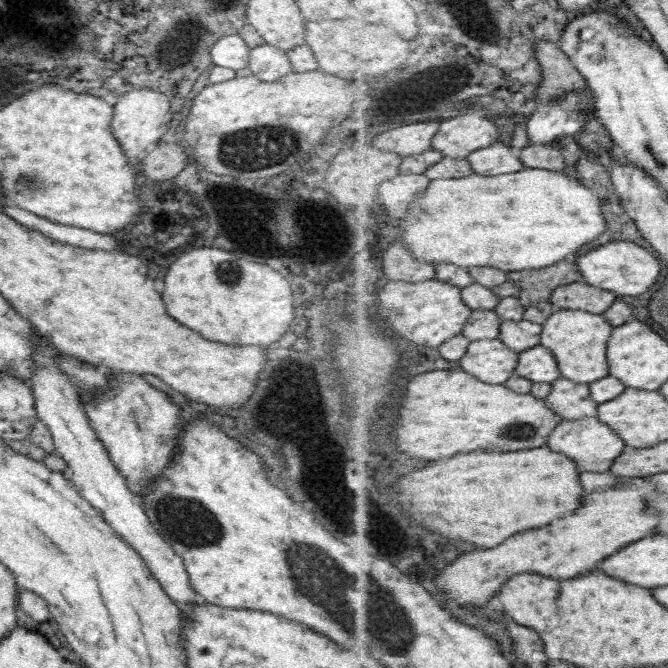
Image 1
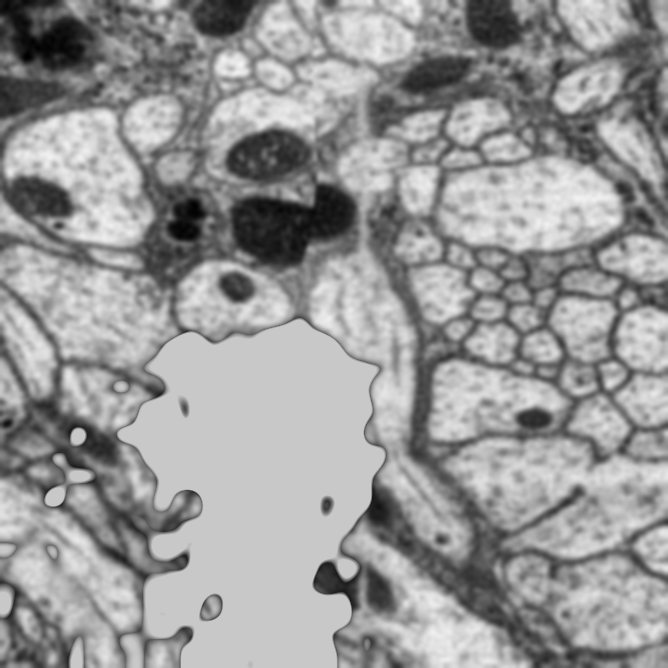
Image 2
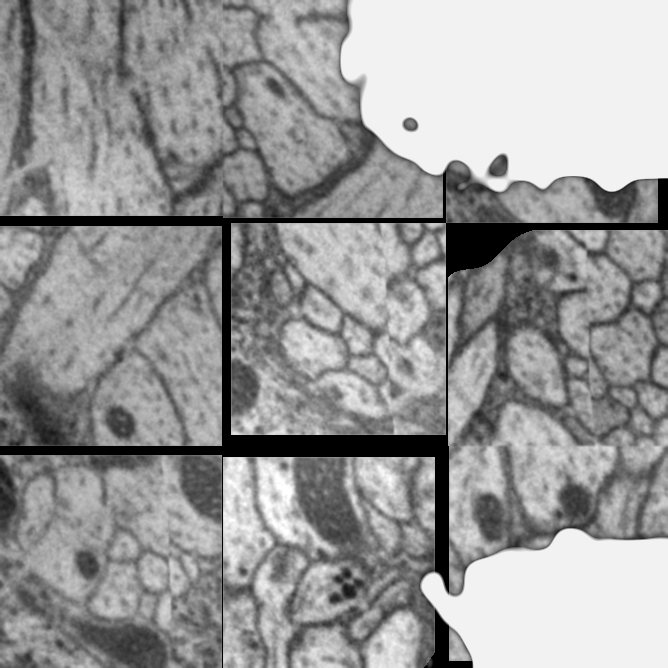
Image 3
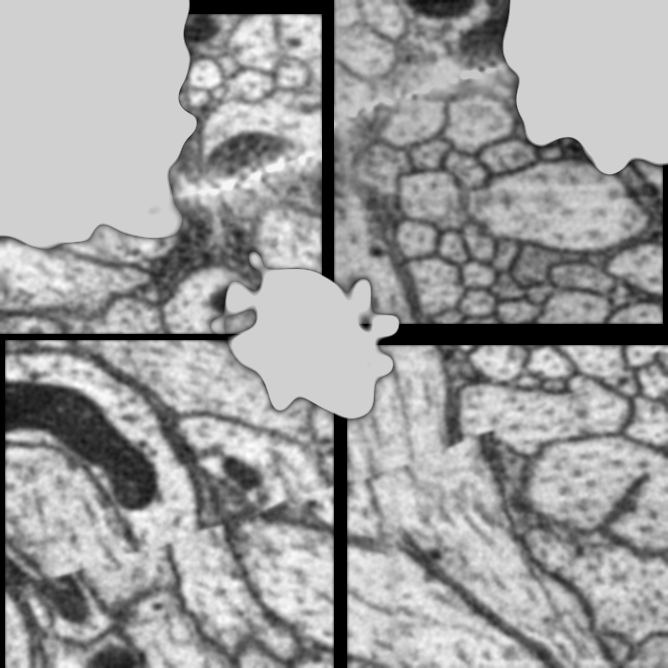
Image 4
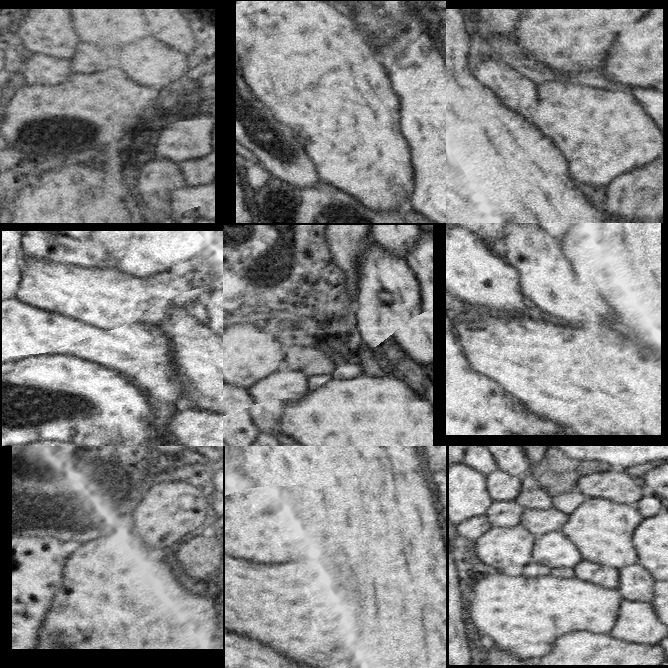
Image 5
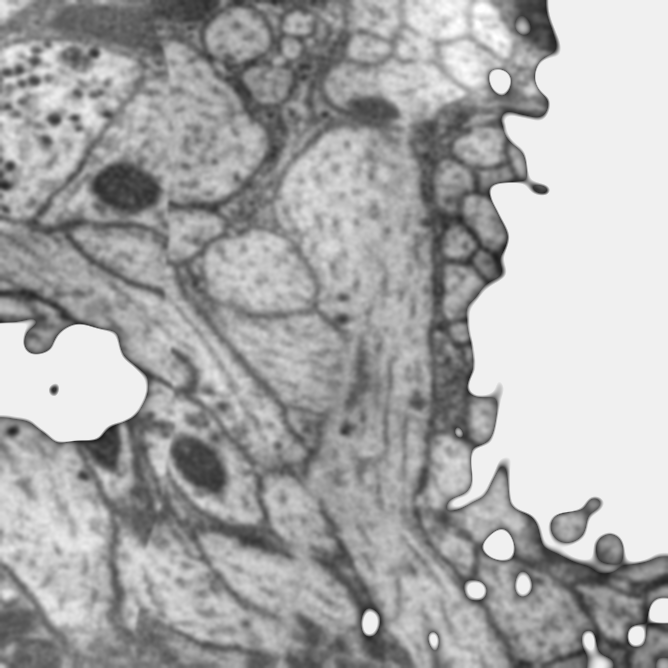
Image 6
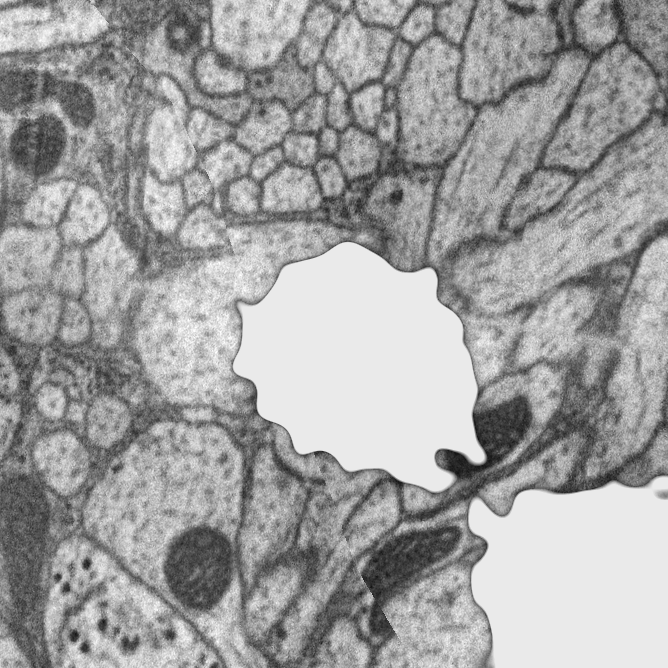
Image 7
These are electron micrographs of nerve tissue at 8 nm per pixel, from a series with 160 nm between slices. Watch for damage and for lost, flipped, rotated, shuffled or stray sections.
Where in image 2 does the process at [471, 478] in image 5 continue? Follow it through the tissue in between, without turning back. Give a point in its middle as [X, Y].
[442, 292]

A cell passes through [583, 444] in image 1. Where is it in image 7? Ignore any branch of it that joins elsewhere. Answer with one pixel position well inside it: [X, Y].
[453, 16]

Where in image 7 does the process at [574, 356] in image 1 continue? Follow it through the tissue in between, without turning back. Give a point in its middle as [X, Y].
[356, 50]

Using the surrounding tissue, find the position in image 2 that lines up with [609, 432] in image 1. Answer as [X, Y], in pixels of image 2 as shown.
[611, 420]

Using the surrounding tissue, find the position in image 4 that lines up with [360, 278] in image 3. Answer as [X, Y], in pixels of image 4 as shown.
[497, 205]

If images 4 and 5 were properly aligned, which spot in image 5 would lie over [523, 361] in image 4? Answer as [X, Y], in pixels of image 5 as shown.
[529, 553]

